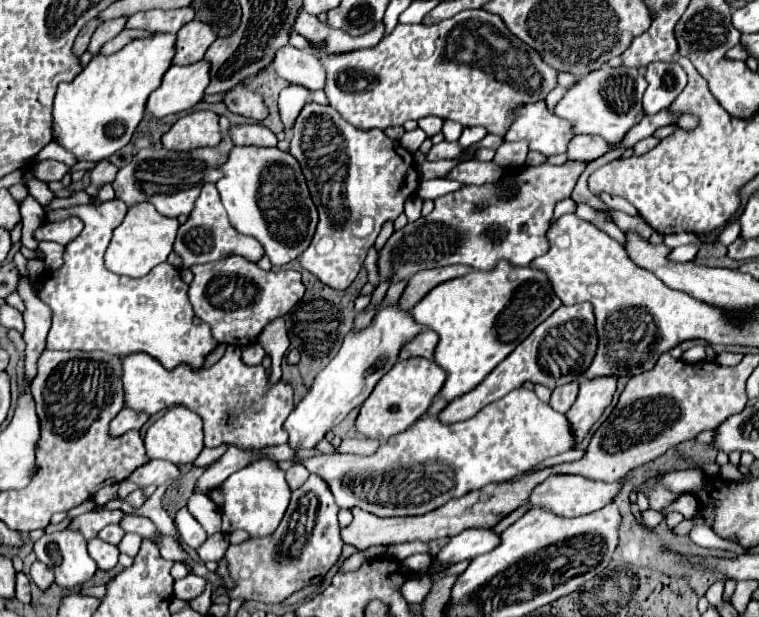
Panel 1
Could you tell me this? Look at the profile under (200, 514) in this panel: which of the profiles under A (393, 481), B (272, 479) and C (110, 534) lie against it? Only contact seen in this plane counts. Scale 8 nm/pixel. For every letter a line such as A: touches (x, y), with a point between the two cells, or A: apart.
A: touches (201, 493)
B: touches (220, 519)
C: apart

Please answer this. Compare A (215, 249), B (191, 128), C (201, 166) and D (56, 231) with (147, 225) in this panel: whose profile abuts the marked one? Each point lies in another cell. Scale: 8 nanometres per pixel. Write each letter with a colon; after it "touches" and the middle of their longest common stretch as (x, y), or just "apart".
A: touches (176, 237)
B: apart
C: touches (154, 208)
D: apart

